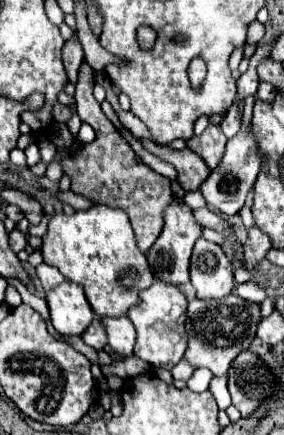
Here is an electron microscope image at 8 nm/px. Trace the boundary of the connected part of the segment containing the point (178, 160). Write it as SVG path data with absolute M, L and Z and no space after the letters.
M143 139L145 149L149 149L151 153L155 153L157 157L161 157L163 161L171 163L177 173L179 173L179 183L185 191L197 191L201 187L201 183L205 181L205 177L211 173L205 165L205 161L201 161L201 157L197 157L191 149L171 149L171 147L159 147L157 143L153 143L151 139Z

